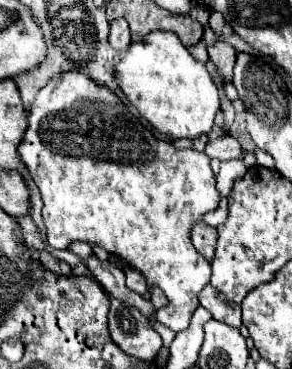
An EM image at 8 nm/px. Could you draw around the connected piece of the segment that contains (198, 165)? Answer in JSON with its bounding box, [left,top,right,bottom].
[18,72,220,332]

